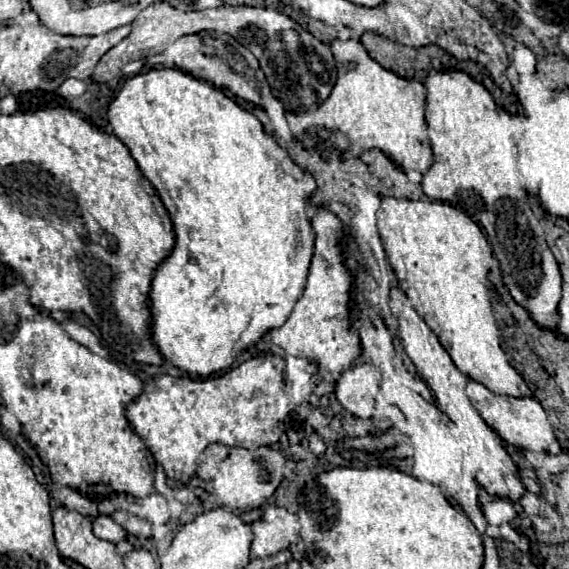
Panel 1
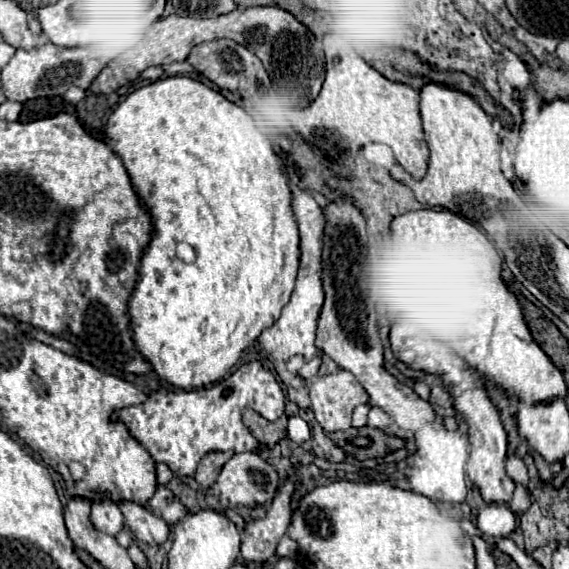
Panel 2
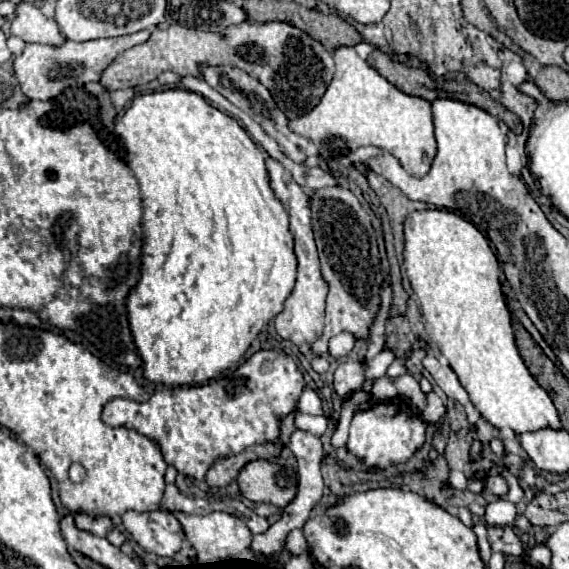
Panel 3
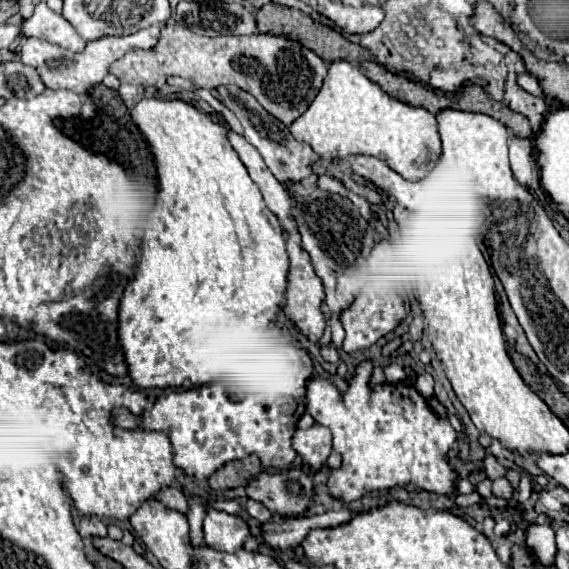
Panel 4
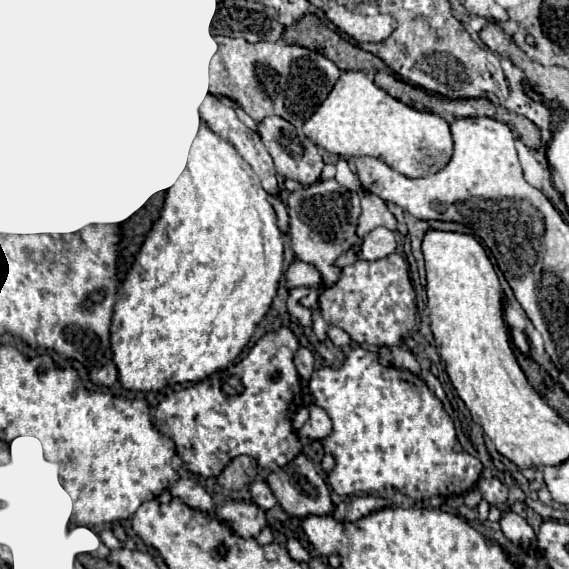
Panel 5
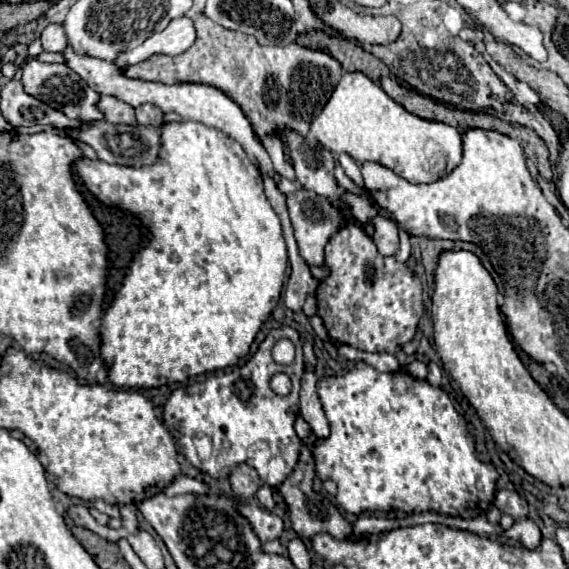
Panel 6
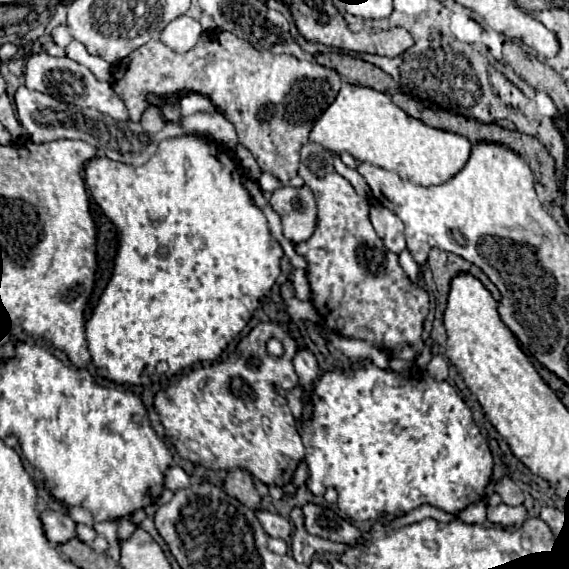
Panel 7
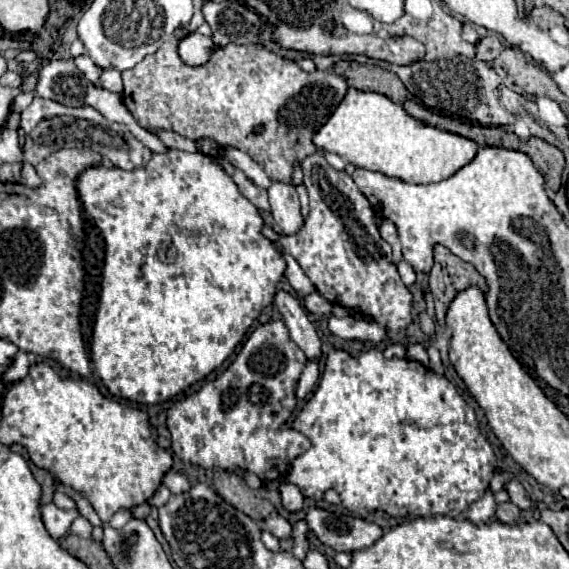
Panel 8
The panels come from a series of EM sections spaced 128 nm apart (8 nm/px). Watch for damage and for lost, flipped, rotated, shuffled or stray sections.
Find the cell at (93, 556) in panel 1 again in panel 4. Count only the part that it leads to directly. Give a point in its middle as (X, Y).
(140, 568)

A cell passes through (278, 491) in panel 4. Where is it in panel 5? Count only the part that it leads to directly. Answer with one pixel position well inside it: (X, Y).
(300, 490)

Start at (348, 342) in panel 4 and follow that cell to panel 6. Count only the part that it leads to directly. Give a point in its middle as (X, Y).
(366, 300)

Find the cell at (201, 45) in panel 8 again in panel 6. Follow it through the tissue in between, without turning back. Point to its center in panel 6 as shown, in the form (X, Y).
(180, 36)

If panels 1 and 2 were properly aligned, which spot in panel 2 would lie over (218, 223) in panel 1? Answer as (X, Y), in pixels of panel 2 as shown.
(214, 211)

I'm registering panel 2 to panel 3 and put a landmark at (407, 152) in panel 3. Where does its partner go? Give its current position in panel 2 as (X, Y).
(408, 156)

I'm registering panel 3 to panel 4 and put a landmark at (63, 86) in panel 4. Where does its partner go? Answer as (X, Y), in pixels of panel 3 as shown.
(60, 97)

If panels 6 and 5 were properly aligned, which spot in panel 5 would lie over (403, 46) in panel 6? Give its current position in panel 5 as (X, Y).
(403, 49)

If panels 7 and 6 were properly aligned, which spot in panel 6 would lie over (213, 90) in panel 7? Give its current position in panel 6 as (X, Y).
(220, 90)

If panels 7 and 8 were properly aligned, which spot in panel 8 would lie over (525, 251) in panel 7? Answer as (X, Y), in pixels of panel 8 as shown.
(522, 238)

